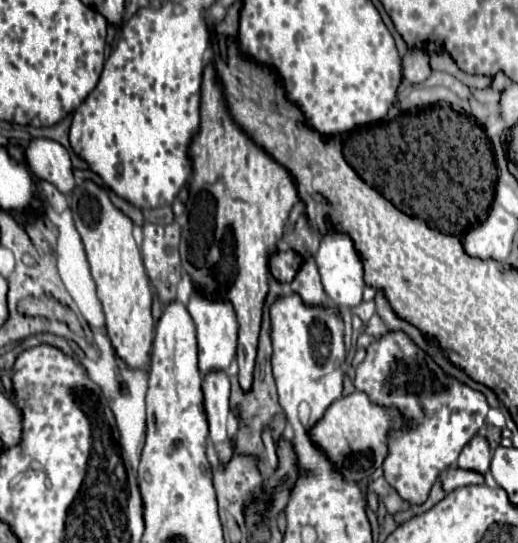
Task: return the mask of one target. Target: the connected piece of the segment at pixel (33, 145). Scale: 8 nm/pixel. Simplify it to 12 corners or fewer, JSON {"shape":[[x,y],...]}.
{"shape":[[32,140],[26,162],[60,192],[76,188],[70,156],[58,142]]}

